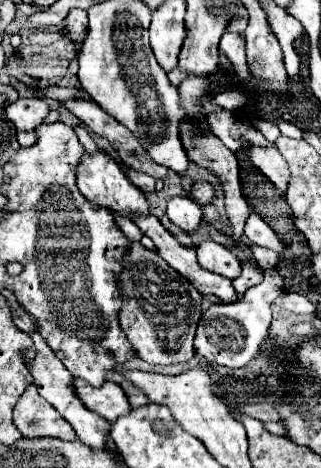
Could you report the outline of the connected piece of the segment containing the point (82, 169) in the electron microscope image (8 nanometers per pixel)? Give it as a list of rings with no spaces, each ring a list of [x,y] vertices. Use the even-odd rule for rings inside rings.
[[[97,149],[95,153],[83,153],[81,163],[75,167],[75,179],[77,179],[77,187],[79,187],[81,195],[85,199],[89,199],[91,203],[119,211],[121,215],[127,215],[127,217],[133,211],[137,211],[141,215],[149,213],[149,205],[147,205],[145,195],[127,179],[121,163],[111,153],[107,153],[105,149]]]

